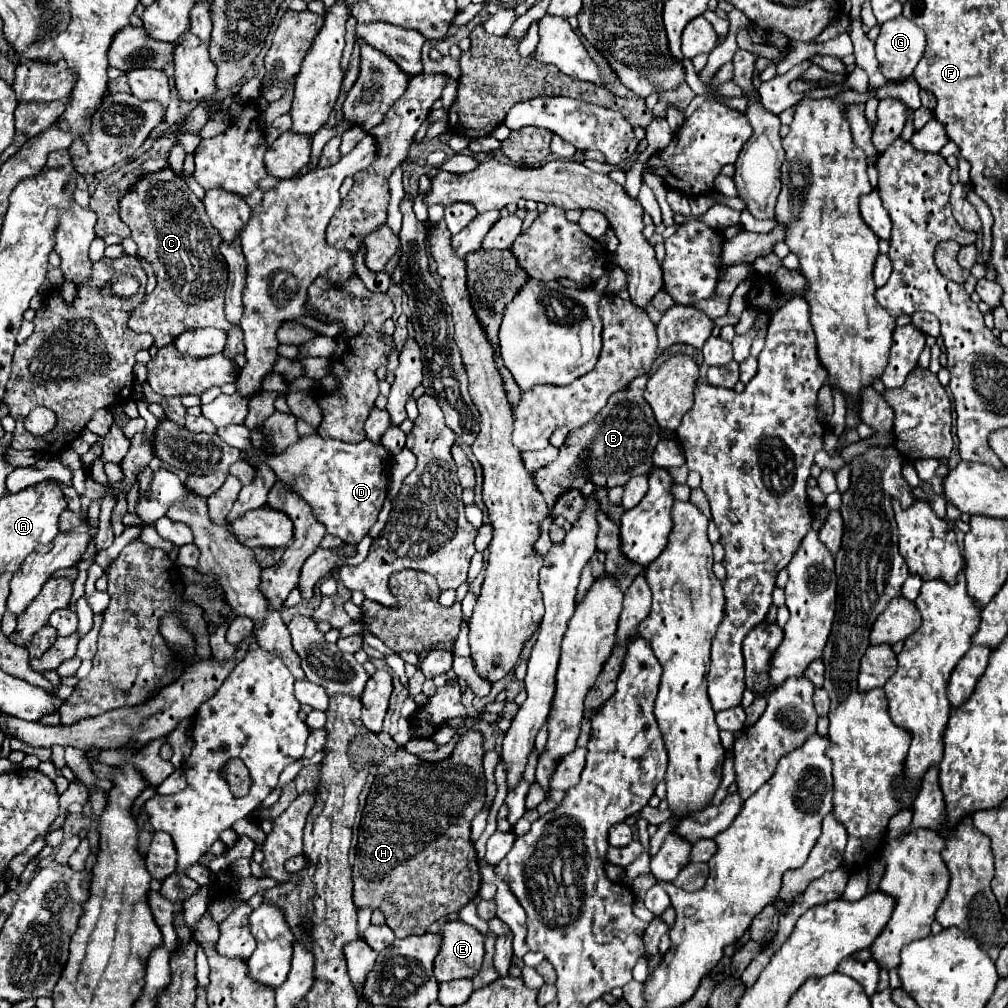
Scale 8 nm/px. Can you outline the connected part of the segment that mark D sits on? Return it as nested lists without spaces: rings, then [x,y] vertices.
[[[227,425],[217,435],[231,447],[245,449],[249,463],[267,463],[275,471],[277,479],[293,493],[309,503],[315,519],[325,525],[327,533],[343,539],[347,545],[357,543],[375,525],[377,515],[385,503],[389,485],[389,463],[391,455],[369,439],[361,443],[345,443],[337,439],[323,439],[319,435],[303,436],[286,451],[276,455],[265,455],[261,449],[253,449],[249,441],[249,429],[245,425]]]

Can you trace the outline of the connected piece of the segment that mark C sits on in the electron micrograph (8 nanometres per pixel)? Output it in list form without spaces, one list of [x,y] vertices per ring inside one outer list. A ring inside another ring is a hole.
[[[171,169],[143,175],[143,179],[139,179],[139,183],[135,183],[135,187],[131,187],[123,199],[119,199],[119,217],[131,229],[131,239],[137,243],[139,255],[151,263],[157,277],[155,291],[145,297],[141,307],[135,307],[135,311],[131,311],[129,327],[139,333],[149,333],[155,339],[157,347],[173,343],[183,331],[215,327],[227,331],[225,355],[229,359],[233,359],[237,353],[243,353],[243,333],[237,325],[227,323],[223,311],[223,295],[227,289],[227,263],[223,263],[223,255],[219,253],[223,239],[219,237],[219,231],[215,231],[215,227],[209,223],[201,199],[195,197],[187,183],[179,179]]]

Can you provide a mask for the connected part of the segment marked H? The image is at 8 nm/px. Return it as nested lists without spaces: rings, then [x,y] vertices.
[[[467,731],[459,737],[455,751],[449,759],[441,761],[441,763],[425,763],[419,757],[407,753],[403,747],[397,749],[393,755],[389,755],[379,767],[377,767],[377,775],[375,781],[371,785],[371,791],[367,795],[367,805],[363,809],[363,817],[359,823],[359,843],[357,843],[357,855],[353,861],[353,901],[357,907],[371,907],[371,909],[381,909],[387,919],[391,919],[391,929],[397,937],[407,937],[407,935],[423,935],[427,933],[429,925],[439,921],[439,917],[445,917],[449,913],[455,913],[459,909],[463,909],[477,893],[481,887],[481,879],[479,879],[479,863],[475,857],[475,849],[469,841],[469,831],[471,831],[471,821],[473,817],[481,811],[483,803],[485,803],[485,775],[483,775],[483,747],[481,747],[481,733],[477,731]]]

